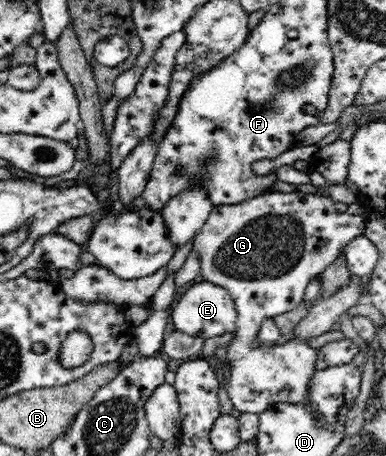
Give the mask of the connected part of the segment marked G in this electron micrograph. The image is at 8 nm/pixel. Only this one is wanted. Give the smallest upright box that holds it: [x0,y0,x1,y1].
[192,190,363,415]

